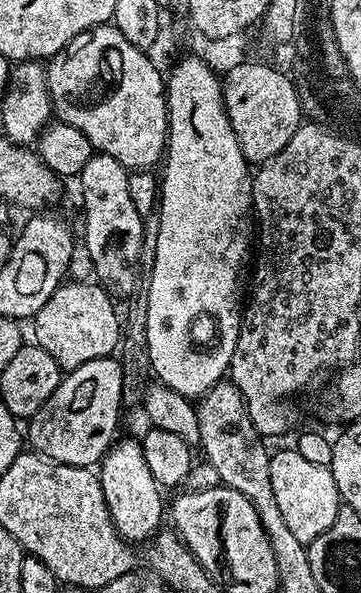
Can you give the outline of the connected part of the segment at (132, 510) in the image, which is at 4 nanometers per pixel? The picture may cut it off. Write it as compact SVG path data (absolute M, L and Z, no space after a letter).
M115 440L102 458L97 475L104 491L104 503L119 535L131 543L149 542L159 532L158 524L164 521L164 501L162 505L163 490L148 469L141 444L137 440Z

